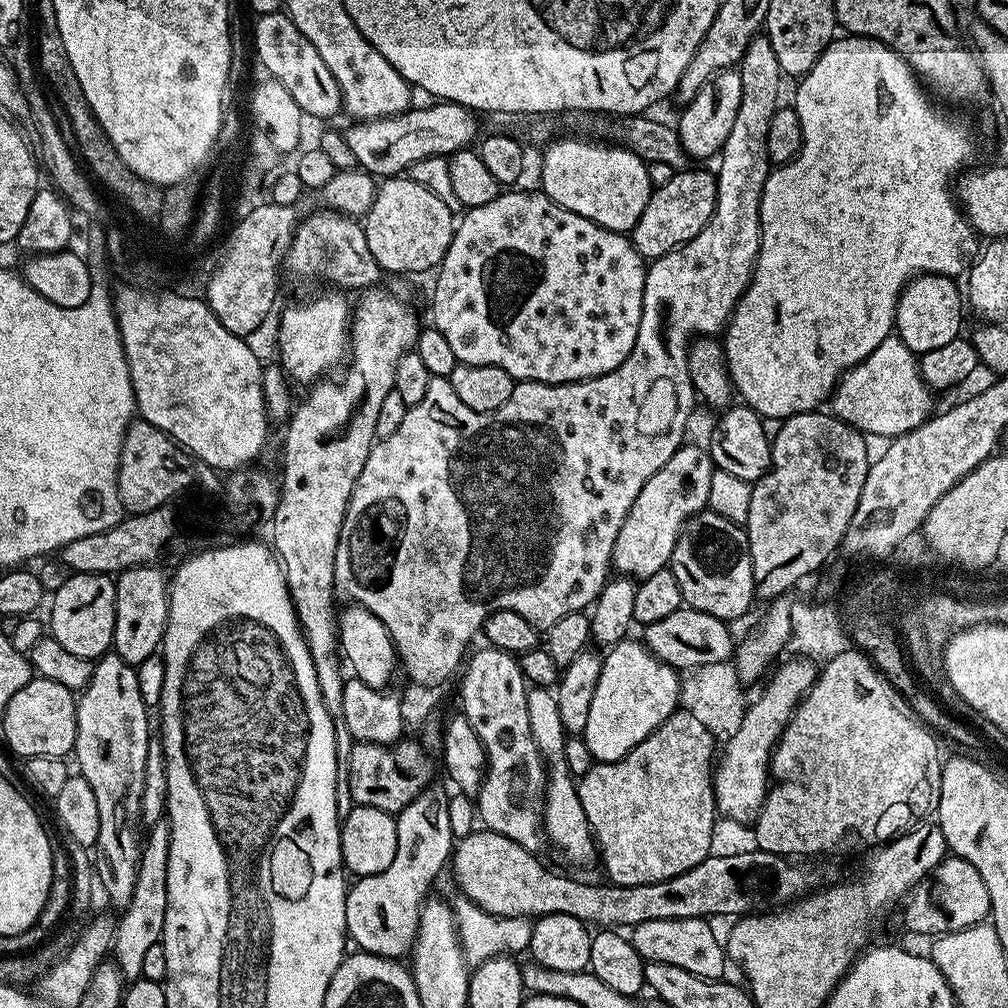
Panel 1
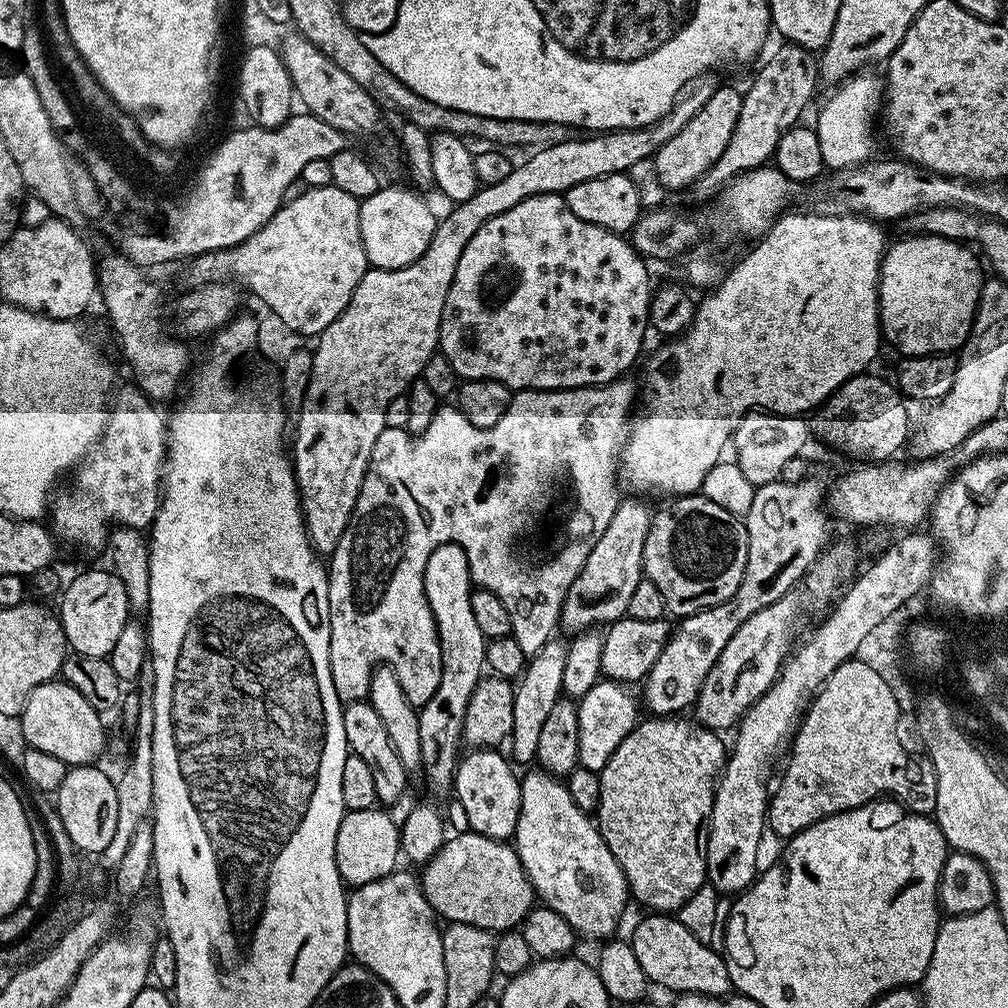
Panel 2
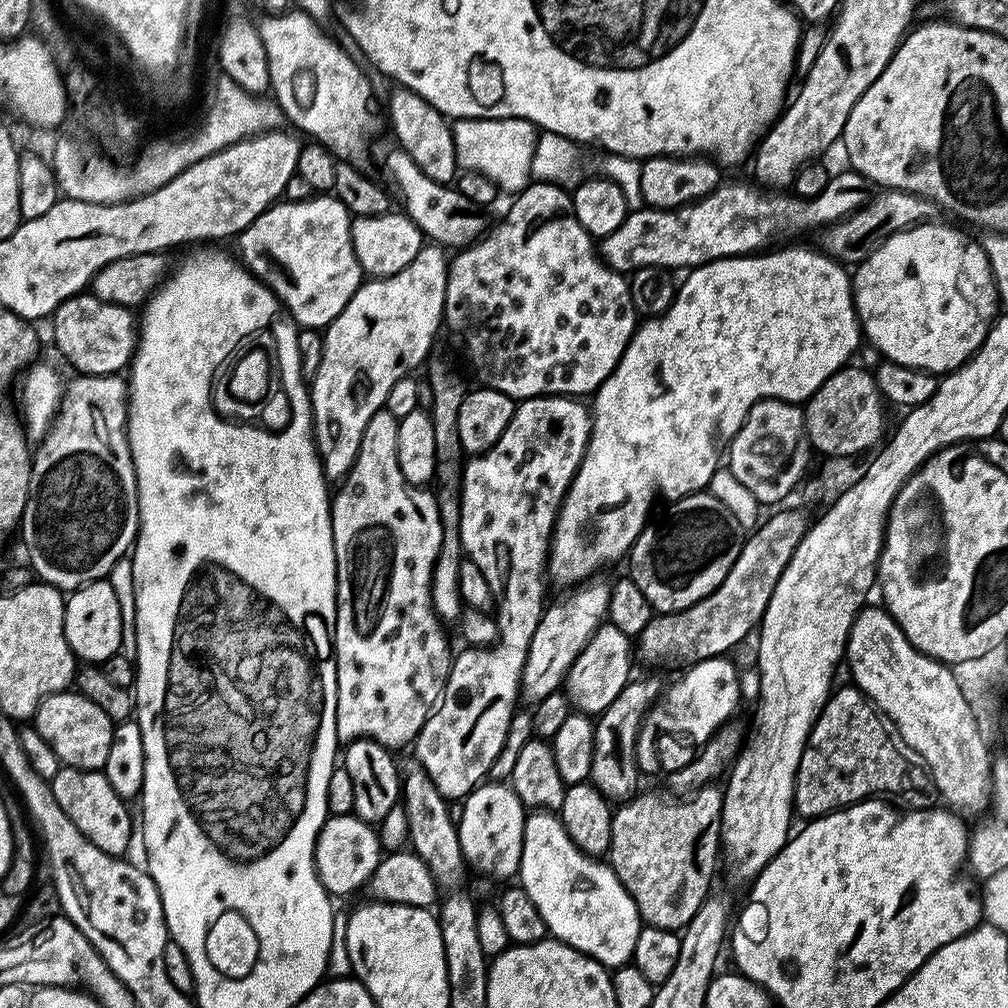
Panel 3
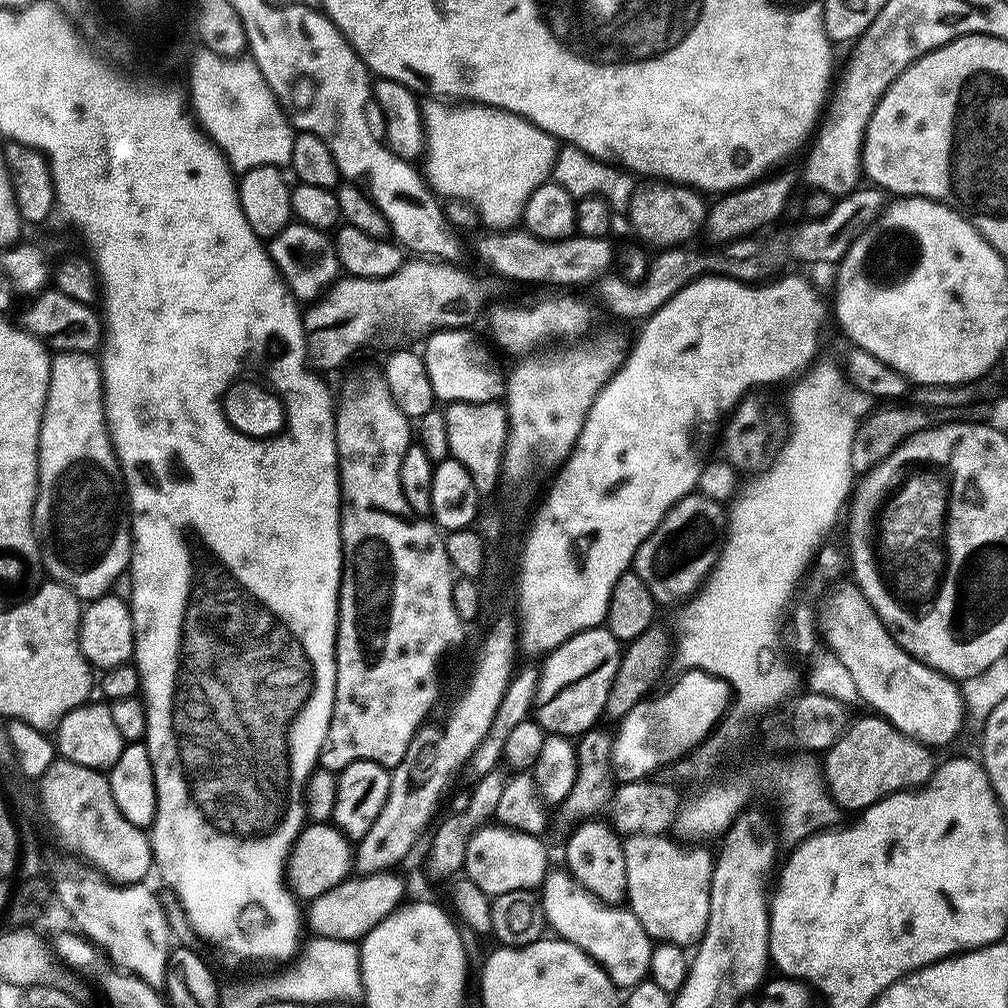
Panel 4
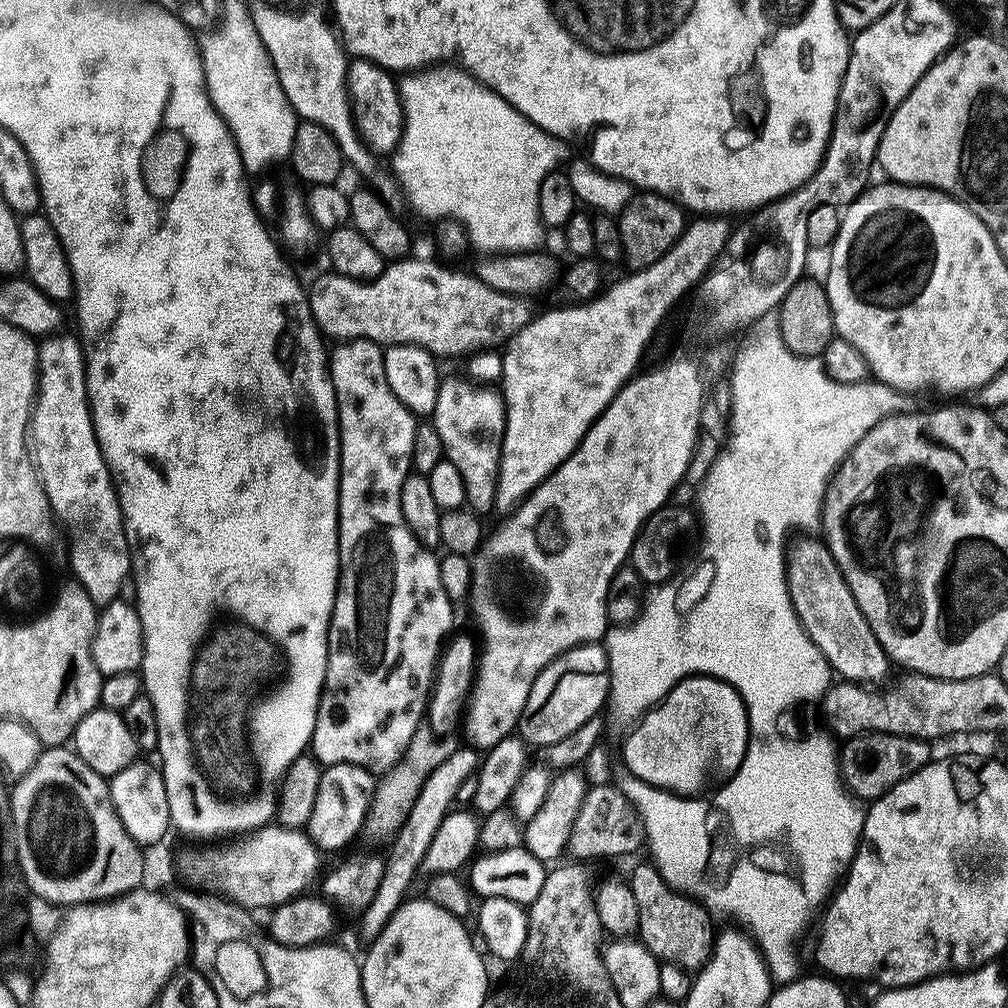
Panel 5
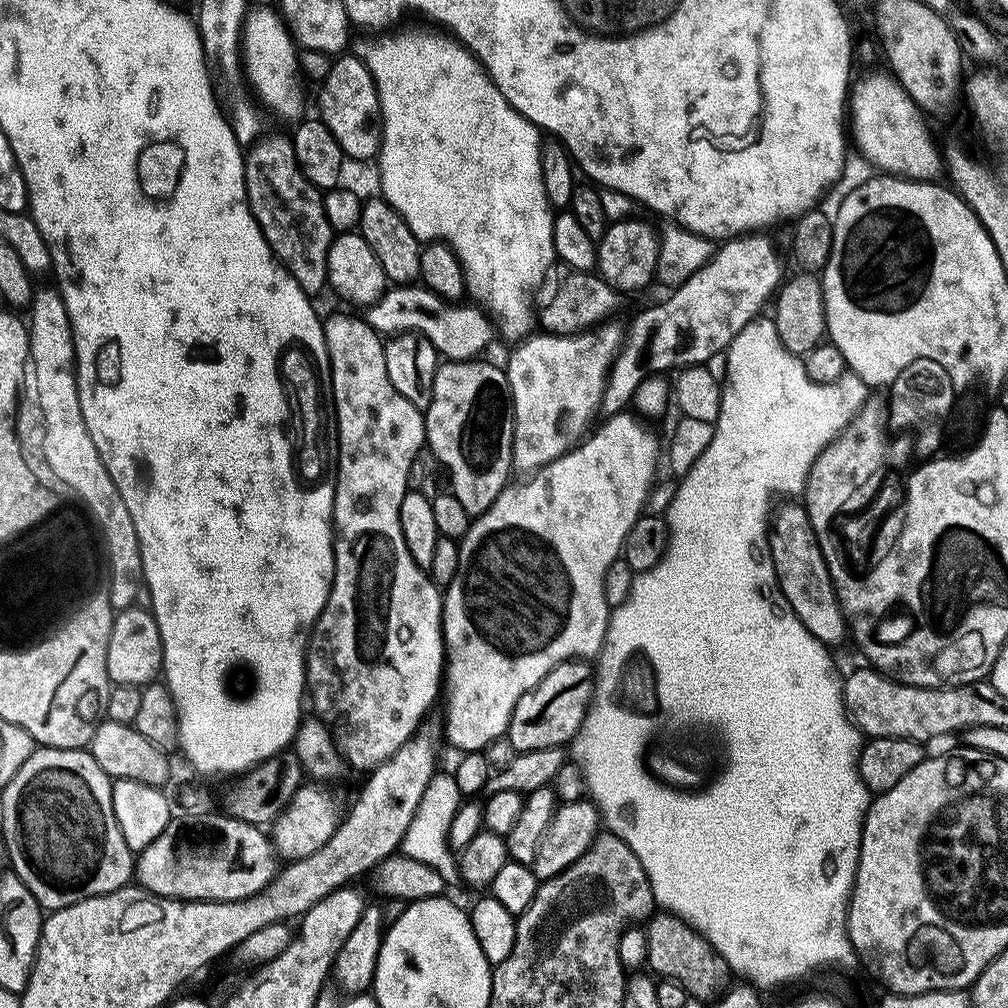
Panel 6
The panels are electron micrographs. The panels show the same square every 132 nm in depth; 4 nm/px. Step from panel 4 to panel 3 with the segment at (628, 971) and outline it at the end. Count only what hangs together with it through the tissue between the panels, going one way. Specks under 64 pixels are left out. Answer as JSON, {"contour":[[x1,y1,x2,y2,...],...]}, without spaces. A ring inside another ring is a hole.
{"contour":[[532,810,524,817,524,850,522,852,522,862,520,863,520,870,518,873,519,887,523,888,529,898,537,907,538,913,545,920,547,931,551,933,557,940,561,940,564,944,569,944,572,948,577,948,579,952,584,952,587,956,592,956,599,964,603,964,609,970,623,968,632,960,634,948,638,946,638,934,642,927,640,919,640,911,634,902,634,898,630,898,630,894,626,890,626,886,622,886,622,882,616,876,615,870,612,869,611,864,605,862,603,859,588,855,579,848,578,845,571,840,570,834,567,832,566,826,563,824,561,818,555,811,552,810]]}

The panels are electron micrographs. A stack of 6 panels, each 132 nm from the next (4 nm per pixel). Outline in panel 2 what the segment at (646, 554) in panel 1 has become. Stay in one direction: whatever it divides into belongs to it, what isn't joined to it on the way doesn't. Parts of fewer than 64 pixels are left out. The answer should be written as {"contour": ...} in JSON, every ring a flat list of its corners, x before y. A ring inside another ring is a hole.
{"contour":[[628,498,621,499,618,510,614,514,614,518,610,518,610,526,606,526,606,534,602,534,602,538,598,538,598,542,594,542,594,550,590,550,590,554,586,558,586,562,582,566,582,570,574,578,574,582,570,586,570,590,566,598,564,599,563,606,560,607,560,619,558,621,559,627,561,629,565,628,569,634,577,634,579,632,584,632,588,629,595,629,597,626,602,626,600,624,607,625,609,622,615,622,624,619,628,615,628,607,630,606,630,598,634,595,634,590,638,587,638,582,644,576,644,547,646,546,646,534,652,526,652,518,654,515,653,509,648,509,646,505,643,504,643,499,632,498,636,500,628,500]]}

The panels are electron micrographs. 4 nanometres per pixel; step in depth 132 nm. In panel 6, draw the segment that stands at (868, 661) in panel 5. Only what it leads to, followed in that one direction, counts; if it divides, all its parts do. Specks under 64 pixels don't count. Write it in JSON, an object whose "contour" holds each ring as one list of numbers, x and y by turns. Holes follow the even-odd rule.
{"contour":[[803,503,784,504,780,513,774,516,774,531,770,536,772,546,772,565,776,568,776,583,780,593,790,602,794,614,826,646,833,646,846,636,846,617,836,596,836,585,830,578,830,570,826,566,826,558,822,558,822,550,818,538,814,534,814,526,810,526,808,509]]}

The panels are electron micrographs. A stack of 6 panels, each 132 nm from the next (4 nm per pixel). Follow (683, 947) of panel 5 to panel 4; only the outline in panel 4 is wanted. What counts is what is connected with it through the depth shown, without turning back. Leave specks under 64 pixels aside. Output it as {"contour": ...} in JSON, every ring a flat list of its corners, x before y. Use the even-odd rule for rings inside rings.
{"contour":[[637,832,623,841,628,888,626,904,653,942,696,946,704,936,710,915,714,856,707,847,693,846,670,837]]}

